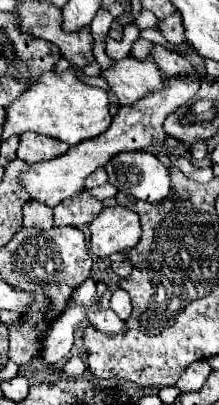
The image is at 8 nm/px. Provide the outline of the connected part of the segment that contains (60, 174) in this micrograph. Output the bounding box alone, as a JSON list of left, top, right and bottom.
[20,80,198,206]

